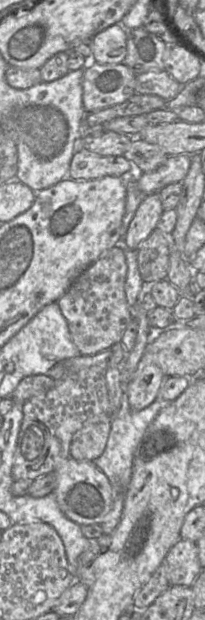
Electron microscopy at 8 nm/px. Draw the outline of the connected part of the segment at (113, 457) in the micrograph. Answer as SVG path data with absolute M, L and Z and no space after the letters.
M157 397L151 405L140 411L134 411L131 409L128 411L122 411L121 408L115 414L111 422L106 447L103 453L93 461L93 463L107 476L114 488L111 510L101 523L104 534L111 534L120 522L124 507L125 493L131 480L134 454L146 429L155 419L157 414L171 402L172 401Z

